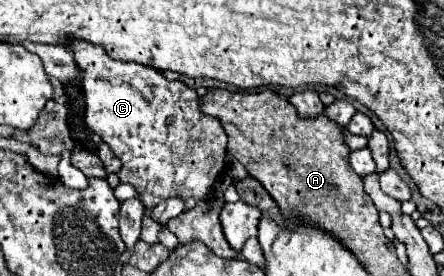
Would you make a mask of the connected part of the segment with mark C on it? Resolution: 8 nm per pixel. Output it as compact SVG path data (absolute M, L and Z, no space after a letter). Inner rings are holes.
M74 40L70 42L74 60L82 70L82 86L86 96L86 124L94 134L98 134L110 150L122 160L118 172L120 182L132 184L138 198L146 206L156 206L168 198L180 198L184 210L194 208L210 192L214 192L218 178L226 174L226 144L228 134L224 132L216 116L202 112L200 96L194 88L180 80L168 80L162 72L136 62L116 62L106 56L104 48L90 42Z

